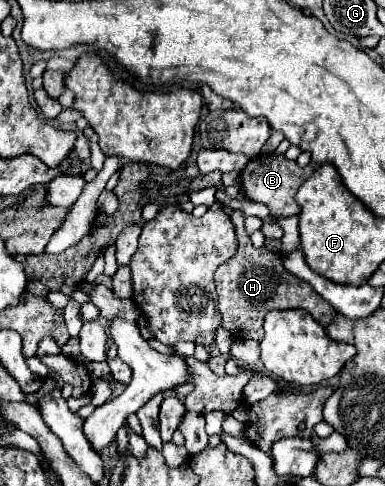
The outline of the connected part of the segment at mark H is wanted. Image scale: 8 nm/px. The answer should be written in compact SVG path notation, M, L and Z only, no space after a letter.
M232 210L230 220L236 228L240 246L238 246L238 252L230 260L226 260L214 274L218 304L220 304L220 314L222 314L222 328L226 328L238 340L252 338L260 342L264 336L262 332L264 314L270 310L290 310L290 308L302 308L310 312L314 320L320 322L322 326L332 324L332 320L336 318L336 308L328 304L308 282L290 274L284 268L280 252L270 252L266 248L254 248L248 242L246 230L240 228L244 220L244 212Z

